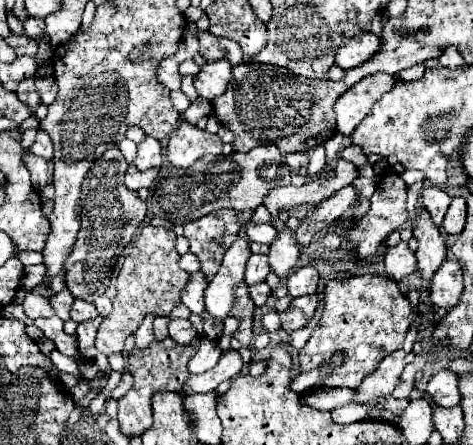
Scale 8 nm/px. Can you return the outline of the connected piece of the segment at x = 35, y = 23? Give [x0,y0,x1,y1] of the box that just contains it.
[24,17,44,37]

